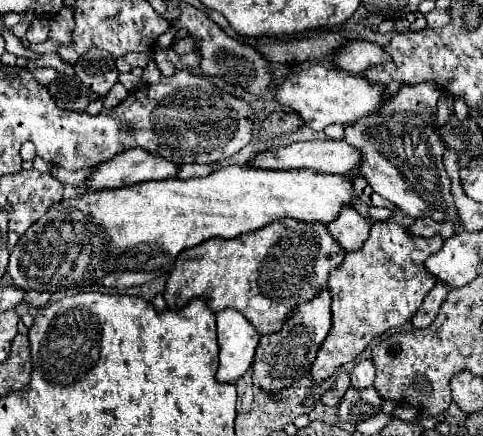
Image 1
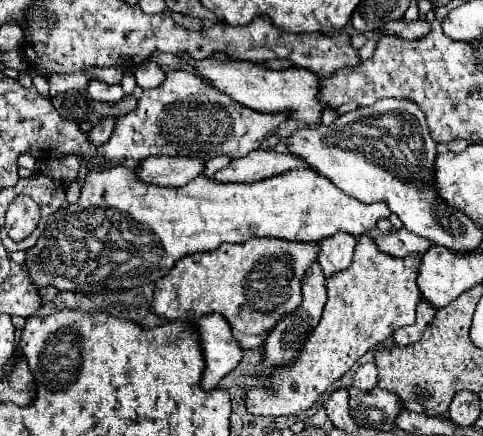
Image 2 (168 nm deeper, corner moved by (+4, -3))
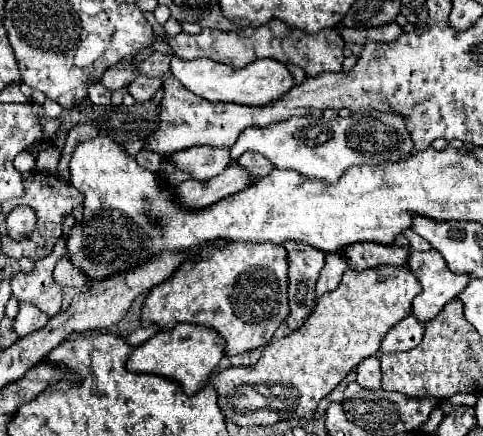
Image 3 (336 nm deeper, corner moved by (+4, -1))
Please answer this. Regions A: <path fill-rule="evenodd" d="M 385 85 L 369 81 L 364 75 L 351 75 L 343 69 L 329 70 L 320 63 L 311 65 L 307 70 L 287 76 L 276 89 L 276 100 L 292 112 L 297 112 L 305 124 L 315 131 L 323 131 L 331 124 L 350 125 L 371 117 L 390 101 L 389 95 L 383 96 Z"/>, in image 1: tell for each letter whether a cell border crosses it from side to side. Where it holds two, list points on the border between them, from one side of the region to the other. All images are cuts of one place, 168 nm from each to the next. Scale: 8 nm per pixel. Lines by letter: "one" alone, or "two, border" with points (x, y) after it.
A: one

